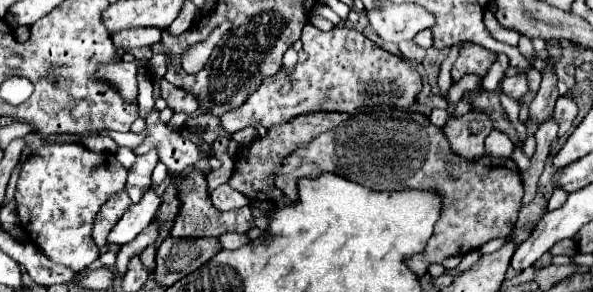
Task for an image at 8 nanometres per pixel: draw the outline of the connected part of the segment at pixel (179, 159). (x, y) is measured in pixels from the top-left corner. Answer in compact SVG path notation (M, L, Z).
M154 107L146 115L146 137L144 141L132 149L134 155L144 155L150 149L158 151L158 159L166 165L170 177L178 177L188 167L192 167L204 157L198 145L194 145L188 137L184 137L180 131L168 129L164 123L158 121L160 111Z

